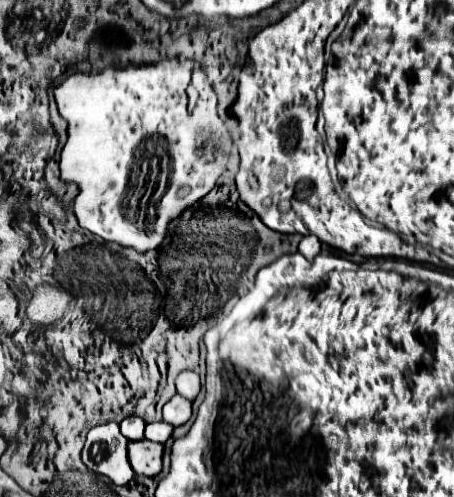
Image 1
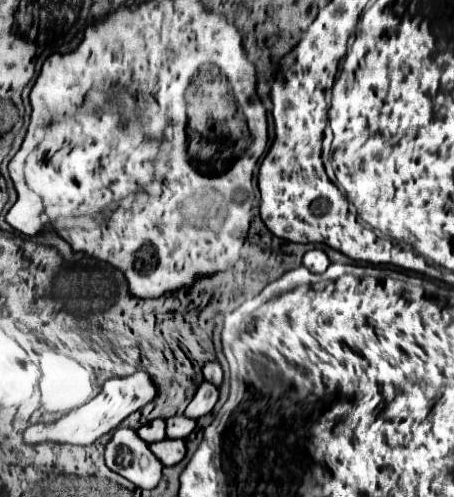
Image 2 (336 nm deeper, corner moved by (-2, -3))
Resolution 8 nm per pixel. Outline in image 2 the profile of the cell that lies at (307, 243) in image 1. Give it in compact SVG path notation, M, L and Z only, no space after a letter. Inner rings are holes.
M311 249L305 253L303 257L303 265L311 271L311 273L323 273L329 267L329 257L321 251L321 249Z

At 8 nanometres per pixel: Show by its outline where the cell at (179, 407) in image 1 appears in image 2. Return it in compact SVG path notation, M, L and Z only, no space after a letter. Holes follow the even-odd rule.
M203 381L203 383L197 387L197 393L195 393L195 397L191 399L191 403L187 405L187 409L185 409L183 415L187 415L189 419L199 419L199 417L207 415L207 413L213 409L213 405L217 403L217 399L219 399L217 387L211 385L211 383L207 383L207 381Z

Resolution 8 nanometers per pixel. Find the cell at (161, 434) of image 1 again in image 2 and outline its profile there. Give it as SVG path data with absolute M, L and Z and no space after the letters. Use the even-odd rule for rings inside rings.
M183 415L169 417L165 423L167 423L165 431L167 431L169 439L185 439L195 429L195 421L189 417L183 417Z

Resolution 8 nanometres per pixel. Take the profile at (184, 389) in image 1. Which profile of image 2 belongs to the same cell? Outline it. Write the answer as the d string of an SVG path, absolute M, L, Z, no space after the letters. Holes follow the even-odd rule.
M211 361L211 363L205 363L203 365L203 379L205 381L211 381L213 385L221 385L223 371L221 371L221 367L219 367L217 361Z

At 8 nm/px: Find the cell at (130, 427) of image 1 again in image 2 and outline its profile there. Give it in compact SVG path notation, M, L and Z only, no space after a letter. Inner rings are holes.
M153 419L151 423L139 427L135 433L137 433L145 443L163 441L163 439L165 439L165 421L163 421L163 419Z

